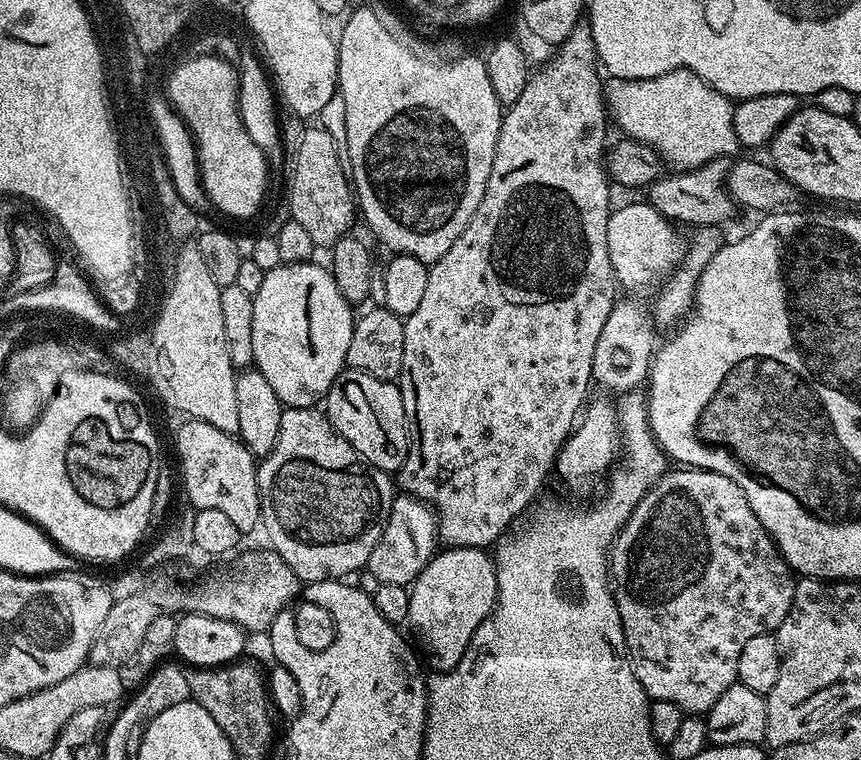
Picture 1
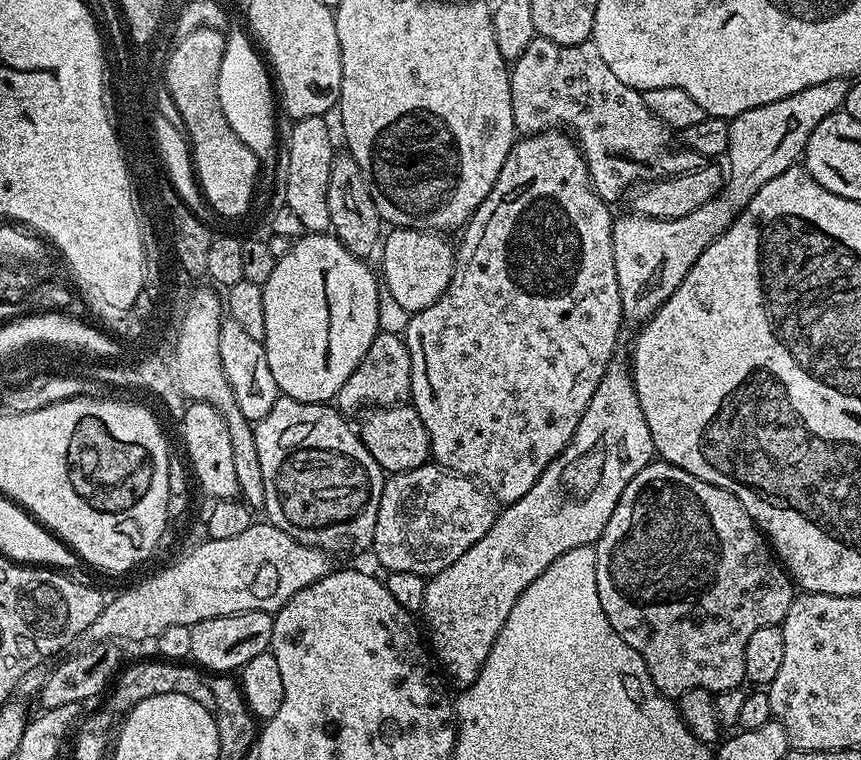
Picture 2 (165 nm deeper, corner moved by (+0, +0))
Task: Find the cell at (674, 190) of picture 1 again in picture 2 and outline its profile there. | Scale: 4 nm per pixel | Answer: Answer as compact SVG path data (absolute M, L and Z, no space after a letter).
M537 35L530 42L530 46L522 50L520 57L511 61L508 77L517 133L525 137L539 136L541 132L567 130L580 146L580 153L584 156L592 179L592 189L603 200L615 202L634 184L686 174L690 170L698 170L706 163L702 154L683 146L677 147L677 152L664 152L664 121L659 120L646 106L640 89L626 86L626 82L621 82L610 71L610 66L606 66L606 61L602 54L598 54L598 46L594 43L555 44L545 36Z

